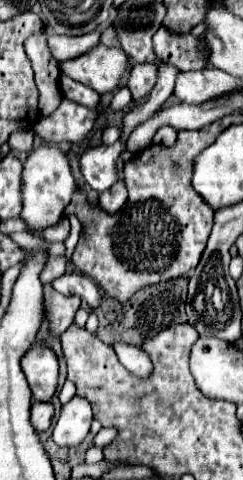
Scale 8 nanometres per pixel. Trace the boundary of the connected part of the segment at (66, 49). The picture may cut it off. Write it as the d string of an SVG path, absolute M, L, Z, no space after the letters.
M95 30L91 34L83 34L83 36L49 36L49 48L51 54L57 58L57 62L65 62L65 60L73 60L89 50L93 50L97 44L101 42L101 32Z

